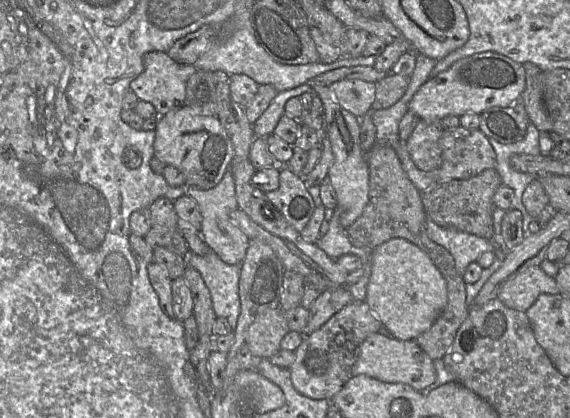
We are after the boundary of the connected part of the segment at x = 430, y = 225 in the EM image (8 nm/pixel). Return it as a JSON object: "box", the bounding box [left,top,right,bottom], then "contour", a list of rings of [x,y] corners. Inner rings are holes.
{"box":[426,207,510,276],"contour":[[[495,207],[493,209],[493,225],[494,225],[494,235],[491,240],[487,240],[469,233],[465,233],[462,231],[459,231],[454,228],[444,228],[439,225],[437,225],[430,217],[427,216],[426,219],[426,232],[428,237],[434,241],[435,243],[443,246],[445,249],[447,249],[453,256],[455,260],[455,268],[459,275],[464,276],[464,273],[467,269],[467,267],[473,263],[478,262],[479,257],[485,253],[485,252],[494,252],[495,249],[502,250],[506,253],[506,255],[510,252],[508,251],[503,243],[503,239],[501,236],[501,221],[503,214],[505,214],[506,211]]]}

